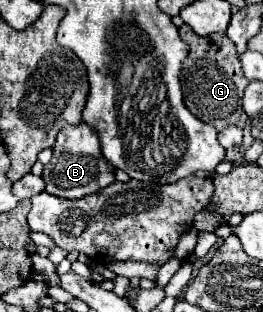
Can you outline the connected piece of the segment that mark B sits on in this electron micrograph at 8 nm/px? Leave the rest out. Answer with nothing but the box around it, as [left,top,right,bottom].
[42,123,116,199]

